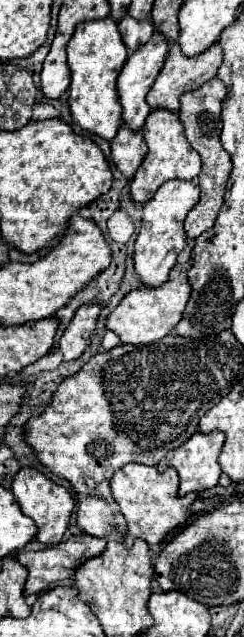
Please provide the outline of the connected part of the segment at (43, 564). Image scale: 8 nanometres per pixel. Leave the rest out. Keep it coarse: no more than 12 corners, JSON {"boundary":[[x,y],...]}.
{"boundary":[[93,535],[43,551],[21,551],[17,561],[29,571],[25,595],[73,577],[83,557],[105,551]]}

